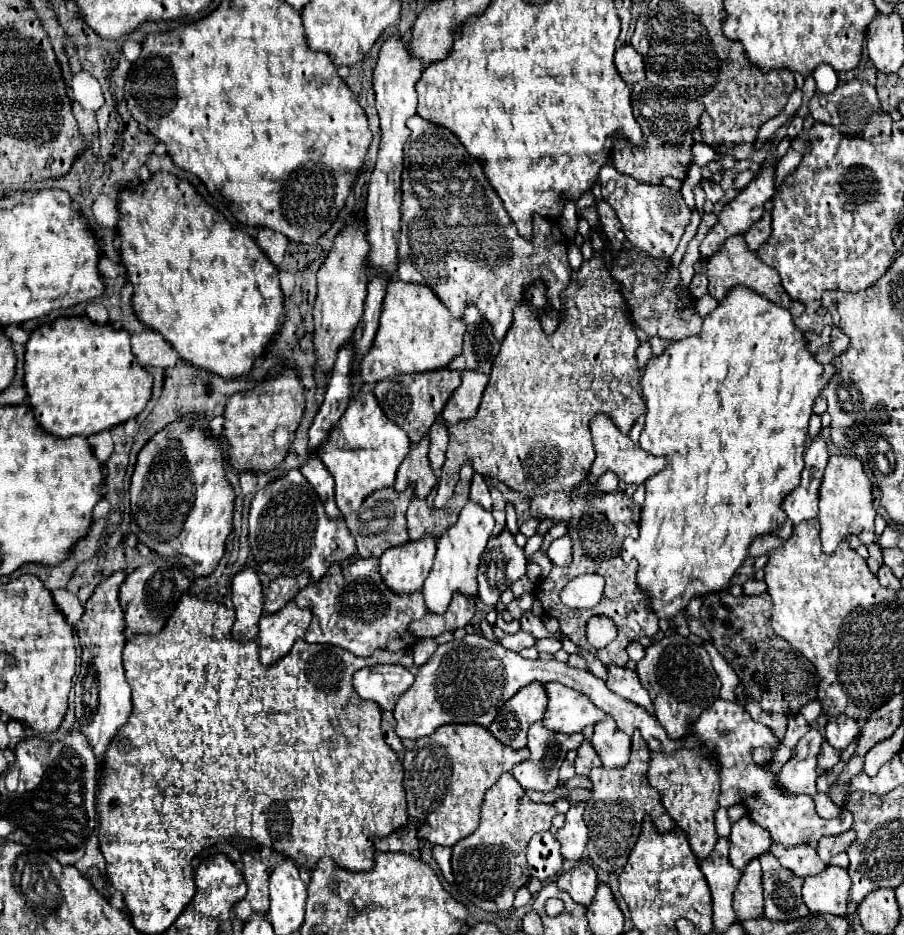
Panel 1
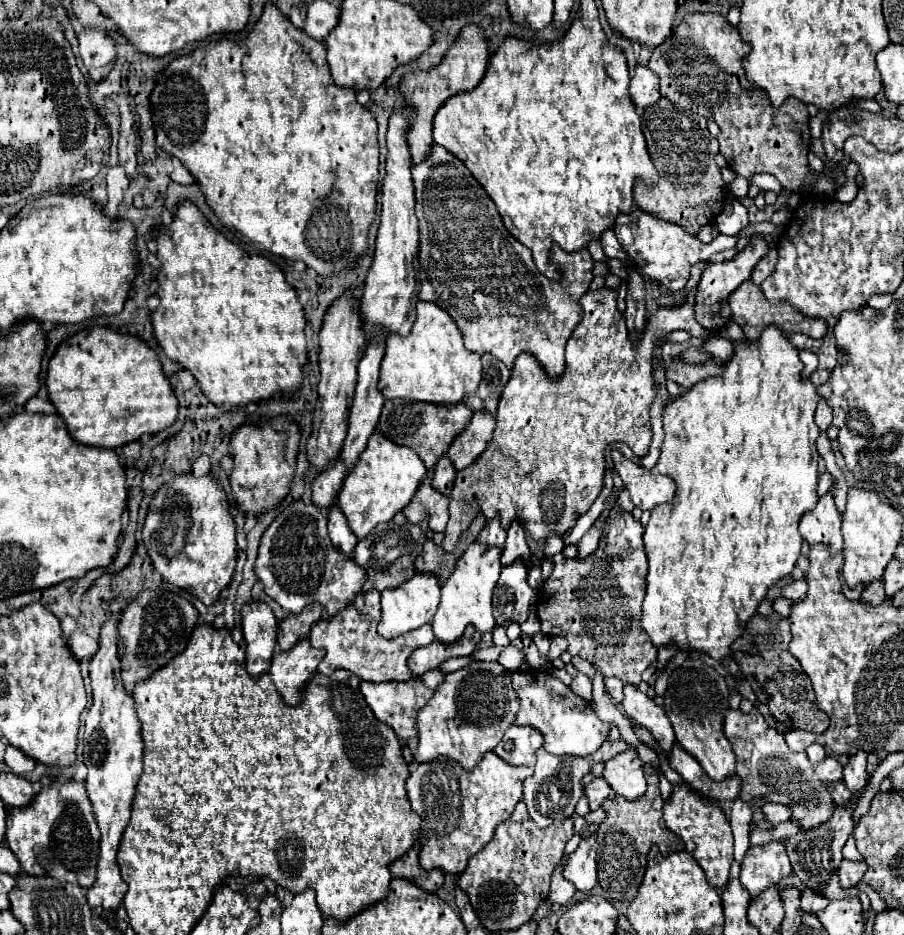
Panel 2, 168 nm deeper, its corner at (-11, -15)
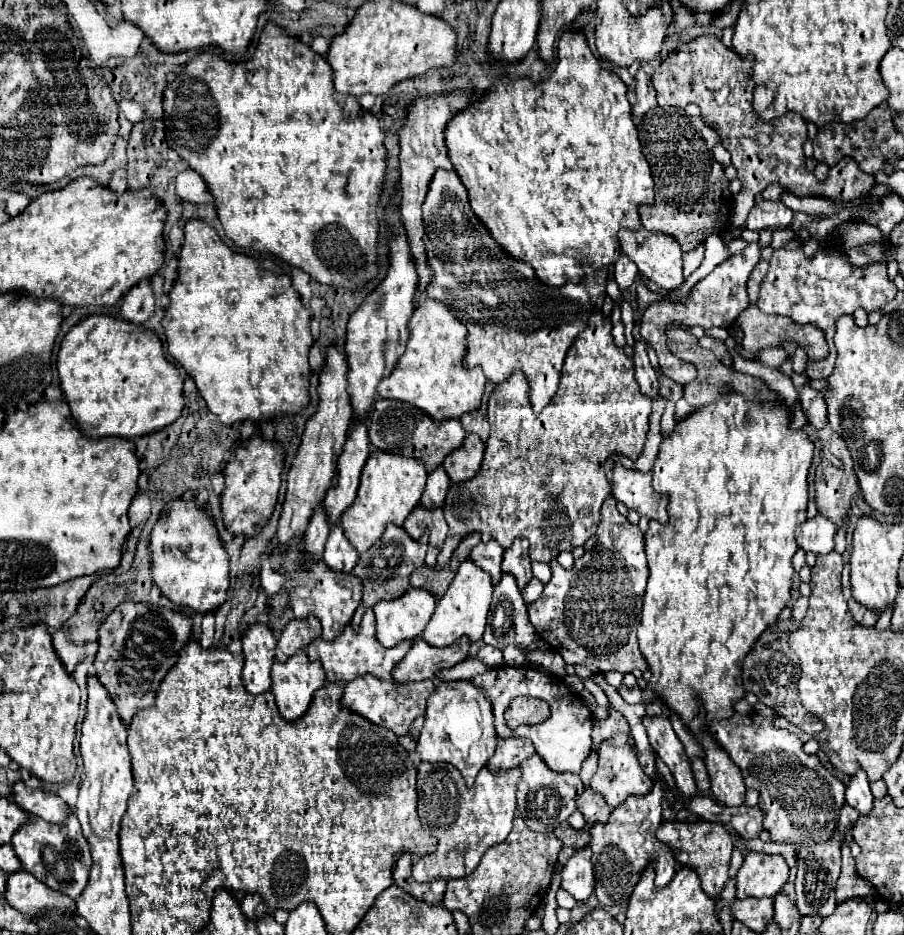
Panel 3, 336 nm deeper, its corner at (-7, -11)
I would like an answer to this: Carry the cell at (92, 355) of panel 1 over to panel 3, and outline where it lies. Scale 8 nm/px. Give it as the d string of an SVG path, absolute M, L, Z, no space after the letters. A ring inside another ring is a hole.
M92 315L72 327L58 353L58 373L72 417L88 437L136 439L168 427L184 409L184 377L166 361L160 337L126 319Z

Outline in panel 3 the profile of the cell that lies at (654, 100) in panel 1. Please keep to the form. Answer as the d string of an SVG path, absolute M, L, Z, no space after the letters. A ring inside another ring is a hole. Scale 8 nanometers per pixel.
M656 107L648 111L638 125L638 139L642 145L642 153L652 167L652 177L656 183L656 205L642 207L640 219L644 229L654 233L664 233L674 237L682 251L692 251L698 243L702 243L708 235L722 235L730 229L730 213L732 213L732 193L728 189L730 181L724 175L724 167L716 163L712 155L712 147L720 143L720 135L704 125L702 117L690 117L684 109L676 107Z

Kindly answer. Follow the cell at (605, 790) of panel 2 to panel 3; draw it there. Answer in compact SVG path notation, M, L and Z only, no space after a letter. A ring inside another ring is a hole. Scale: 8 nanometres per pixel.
M586 789L578 797L578 811L584 815L586 823L606 823L610 815L610 807L606 807L606 801L602 799L602 795L590 789Z

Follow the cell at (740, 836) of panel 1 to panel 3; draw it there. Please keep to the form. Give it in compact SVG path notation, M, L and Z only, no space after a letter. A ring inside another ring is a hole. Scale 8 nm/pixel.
M748 853L736 875L736 899L774 897L788 881L788 865L780 855Z

